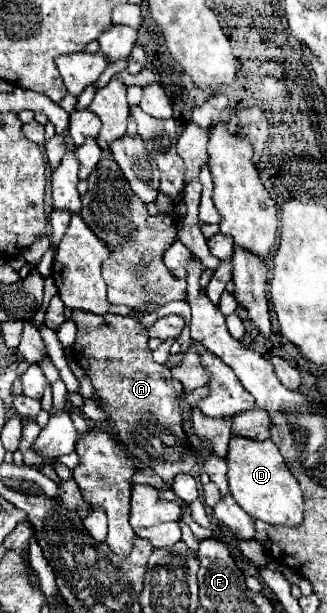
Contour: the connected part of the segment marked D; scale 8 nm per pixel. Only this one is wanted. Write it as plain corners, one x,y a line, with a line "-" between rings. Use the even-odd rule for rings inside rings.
233,436
229,442
227,454
229,466
229,492
235,502
255,520
273,524
273,526
299,526
303,520
303,494
283,462
279,448
271,440
247,440

